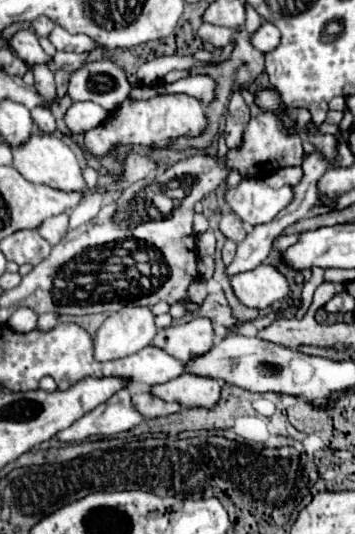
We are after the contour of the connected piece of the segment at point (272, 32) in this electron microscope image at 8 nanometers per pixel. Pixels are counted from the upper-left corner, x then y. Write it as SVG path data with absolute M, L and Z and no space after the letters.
M263 21L261 27L255 33L251 33L251 45L255 49L259 49L261 53L273 51L279 45L279 39L281 39L279 29L275 25L271 25L269 21Z

